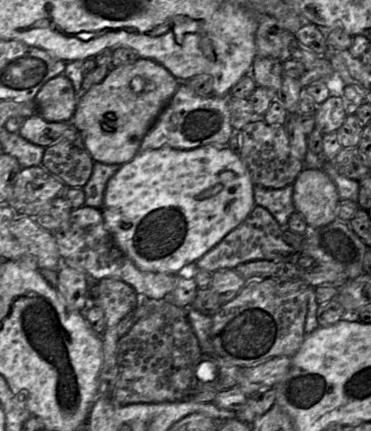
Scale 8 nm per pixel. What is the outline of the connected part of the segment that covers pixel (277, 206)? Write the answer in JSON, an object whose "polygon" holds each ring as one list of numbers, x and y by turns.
{"polygon":[[293,184,280,189,268,189,254,185,254,201,267,209,281,227,286,227,295,207,293,204]]}

